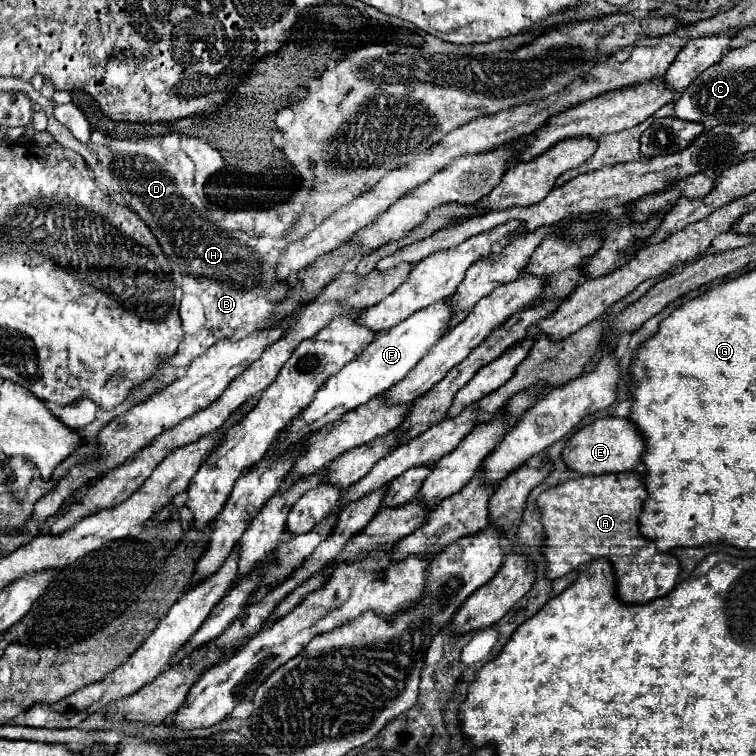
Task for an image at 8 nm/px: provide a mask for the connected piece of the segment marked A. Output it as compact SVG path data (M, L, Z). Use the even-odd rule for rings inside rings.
M638 471L632 473L604 473L604 475L582 475L578 479L568 479L538 497L538 507L542 511L542 523L546 531L546 561L548 561L548 579L558 579L582 563L606 557L612 559L618 597L624 603L648 603L652 599L668 595L680 577L680 561L656 549L654 541L640 533L638 517L642 513L642 503L648 497L644 475Z

